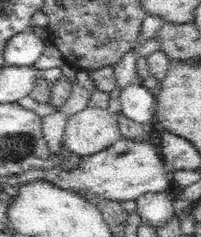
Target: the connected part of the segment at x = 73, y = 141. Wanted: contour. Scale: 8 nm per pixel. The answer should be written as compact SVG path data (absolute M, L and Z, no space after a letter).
M87 107L66 120L63 144L80 157L87 157L105 150L121 137L115 114Z

